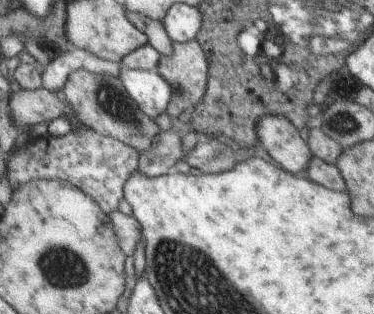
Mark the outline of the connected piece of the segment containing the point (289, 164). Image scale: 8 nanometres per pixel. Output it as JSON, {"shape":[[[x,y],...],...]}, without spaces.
{"shape":[[[265,115],[256,125],[259,141],[284,171],[302,176],[312,159],[308,143],[283,115]]]}

